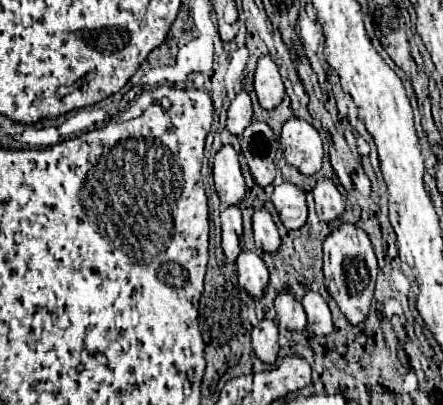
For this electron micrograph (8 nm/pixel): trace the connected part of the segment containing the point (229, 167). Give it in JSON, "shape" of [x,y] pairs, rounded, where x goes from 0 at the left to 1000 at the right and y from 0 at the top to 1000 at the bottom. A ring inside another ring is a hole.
{"shape":[[[501,358],[479,402],[483,457],[506,506],[537,506],[555,477],[551,437],[542,427],[537,378],[524,358]]]}

